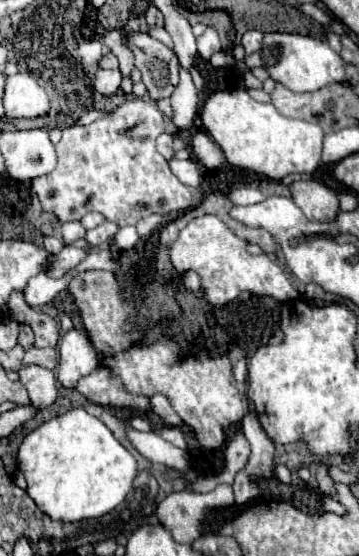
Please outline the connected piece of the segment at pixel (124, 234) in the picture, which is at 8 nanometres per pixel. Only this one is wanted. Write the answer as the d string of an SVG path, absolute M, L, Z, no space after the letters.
M123 227L123 229L117 231L115 239L111 241L111 247L119 247L119 249L127 251L137 243L137 239L139 239L139 235L137 235L135 227Z

